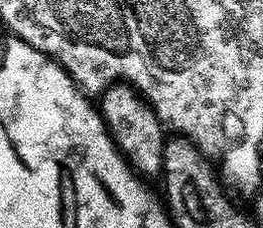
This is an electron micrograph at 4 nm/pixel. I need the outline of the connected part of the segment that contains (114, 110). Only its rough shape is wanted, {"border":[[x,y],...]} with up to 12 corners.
{"border":[[129,82],[100,95],[110,139],[135,174],[162,174],[167,139]]}

